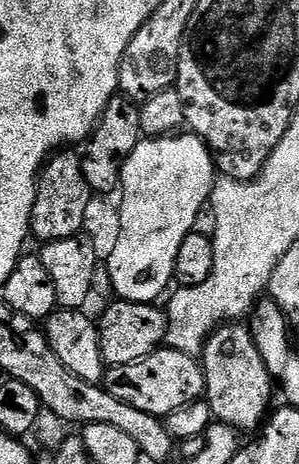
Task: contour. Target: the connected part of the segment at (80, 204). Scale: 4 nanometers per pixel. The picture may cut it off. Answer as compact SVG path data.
M57 152L53 154L44 163L44 169L41 170L36 184L31 237L37 238L37 243L40 244L77 237L82 231L86 204L90 202L92 195L92 190L86 184L86 176L82 176L79 153Z

